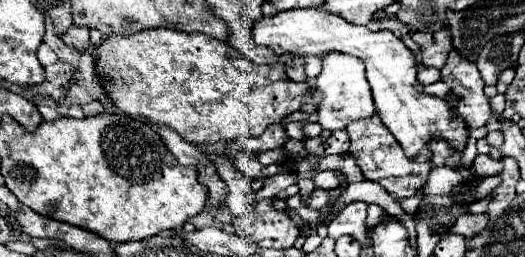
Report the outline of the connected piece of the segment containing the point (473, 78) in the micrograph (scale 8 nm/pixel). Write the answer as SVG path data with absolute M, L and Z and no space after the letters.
M451 51L445 67L441 69L441 77L447 85L451 85L453 93L457 95L457 113L467 121L471 129L480 128L480 122L493 117L489 99L483 93L485 83L475 63L469 63L457 51Z

